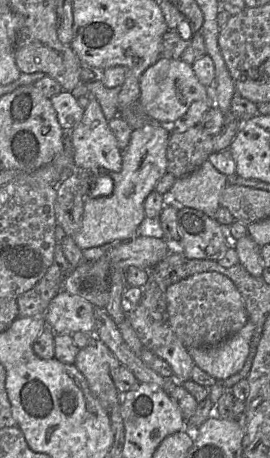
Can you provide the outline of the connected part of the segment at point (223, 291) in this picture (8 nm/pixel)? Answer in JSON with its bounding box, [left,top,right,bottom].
[165,271,249,348]

